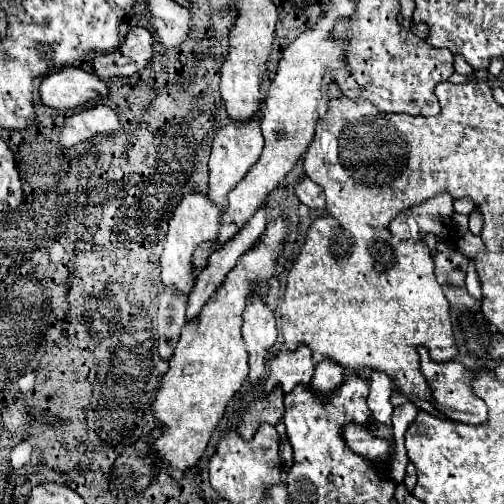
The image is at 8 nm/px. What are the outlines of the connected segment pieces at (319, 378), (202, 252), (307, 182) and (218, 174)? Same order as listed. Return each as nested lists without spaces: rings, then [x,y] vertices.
[[[324,360],[320,364],[316,364],[314,370],[314,378],[312,378],[312,390],[316,394],[322,396],[330,396],[332,392],[338,390],[338,386],[344,382],[344,370],[340,366],[336,366],[336,362],[332,360]]]
[[[206,244],[206,246],[200,246],[200,248],[194,252],[194,258],[192,258],[192,262],[196,262],[198,270],[202,270],[202,268],[208,264],[210,252],[212,252],[212,248],[208,248],[208,244]]]
[[[302,178],[296,184],[296,196],[300,198],[302,204],[306,204],[312,210],[324,210],[326,208],[326,198],[320,186],[316,186],[310,178]]]
[[[254,118],[252,122],[246,124],[236,124],[228,122],[214,138],[212,144],[212,154],[210,154],[210,180],[208,180],[208,198],[220,208],[228,208],[228,198],[226,194],[244,178],[244,174],[258,162],[262,152],[262,132],[260,132],[260,120]]]

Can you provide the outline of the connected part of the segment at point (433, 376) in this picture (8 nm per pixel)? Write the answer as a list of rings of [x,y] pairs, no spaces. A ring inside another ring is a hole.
[[[418,348],[420,354],[420,372],[424,374],[430,390],[432,390],[432,398],[434,398],[434,406],[448,414],[448,418],[456,420],[456,422],[464,422],[464,424],[484,424],[488,422],[488,408],[484,404],[484,400],[474,396],[472,390],[472,378],[476,378],[476,374],[472,370],[468,370],[462,362],[432,362],[428,356],[426,348]]]

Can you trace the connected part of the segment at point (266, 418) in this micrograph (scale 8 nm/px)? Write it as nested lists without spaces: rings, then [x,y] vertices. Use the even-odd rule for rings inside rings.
[[[276,386],[268,396],[250,402],[250,406],[244,412],[244,420],[240,422],[240,436],[244,440],[252,440],[262,422],[278,424],[282,416],[284,416],[284,392],[280,390],[280,386]]]

